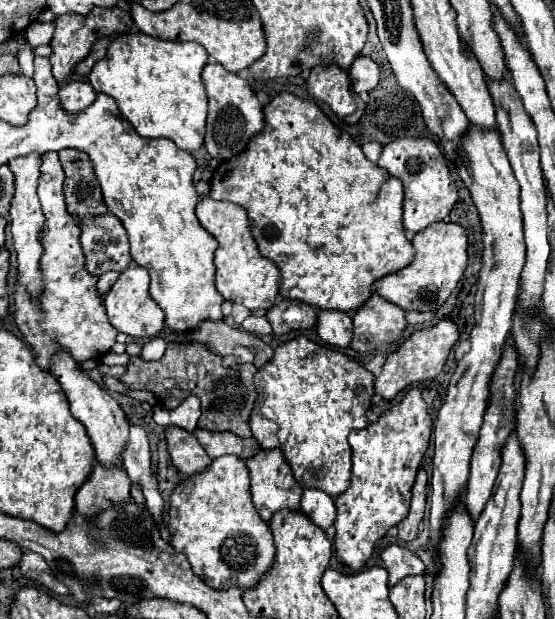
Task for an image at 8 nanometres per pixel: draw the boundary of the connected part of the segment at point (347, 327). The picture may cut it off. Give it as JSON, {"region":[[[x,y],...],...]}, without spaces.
{"region":[[[319,311],[317,317],[317,333],[327,345],[349,347],[353,337],[351,317],[343,311]]]}

